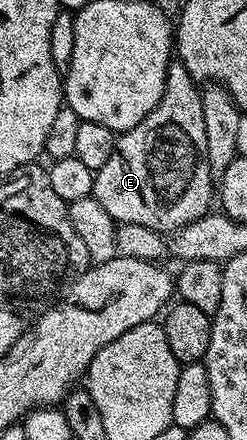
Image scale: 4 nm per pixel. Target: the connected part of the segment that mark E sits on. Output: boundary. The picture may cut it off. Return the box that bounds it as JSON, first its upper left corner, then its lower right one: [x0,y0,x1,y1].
[92,59,216,235]

